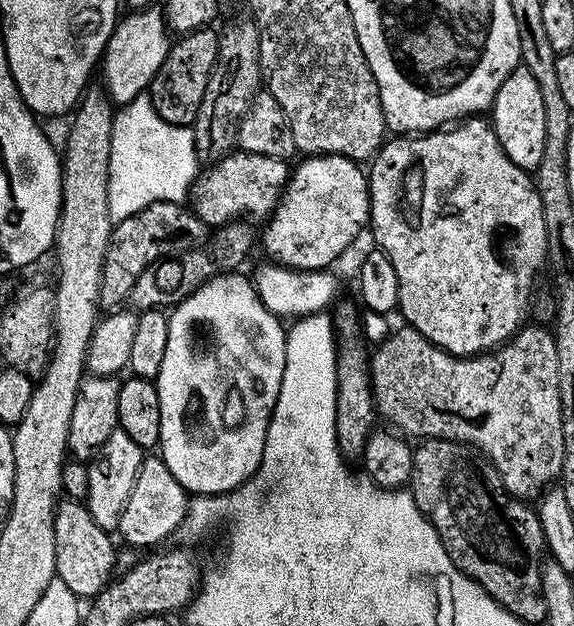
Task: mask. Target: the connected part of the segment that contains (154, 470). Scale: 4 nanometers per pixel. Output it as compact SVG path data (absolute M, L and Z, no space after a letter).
M161 455L143 456L140 471L136 471L136 483L132 483L132 495L128 495L128 503L124 503L124 511L120 511L120 523L117 536L122 536L130 545L138 549L146 549L149 545L158 547L165 537L179 532L182 520L186 518L188 494L186 488L168 471L168 463L164 463Z

